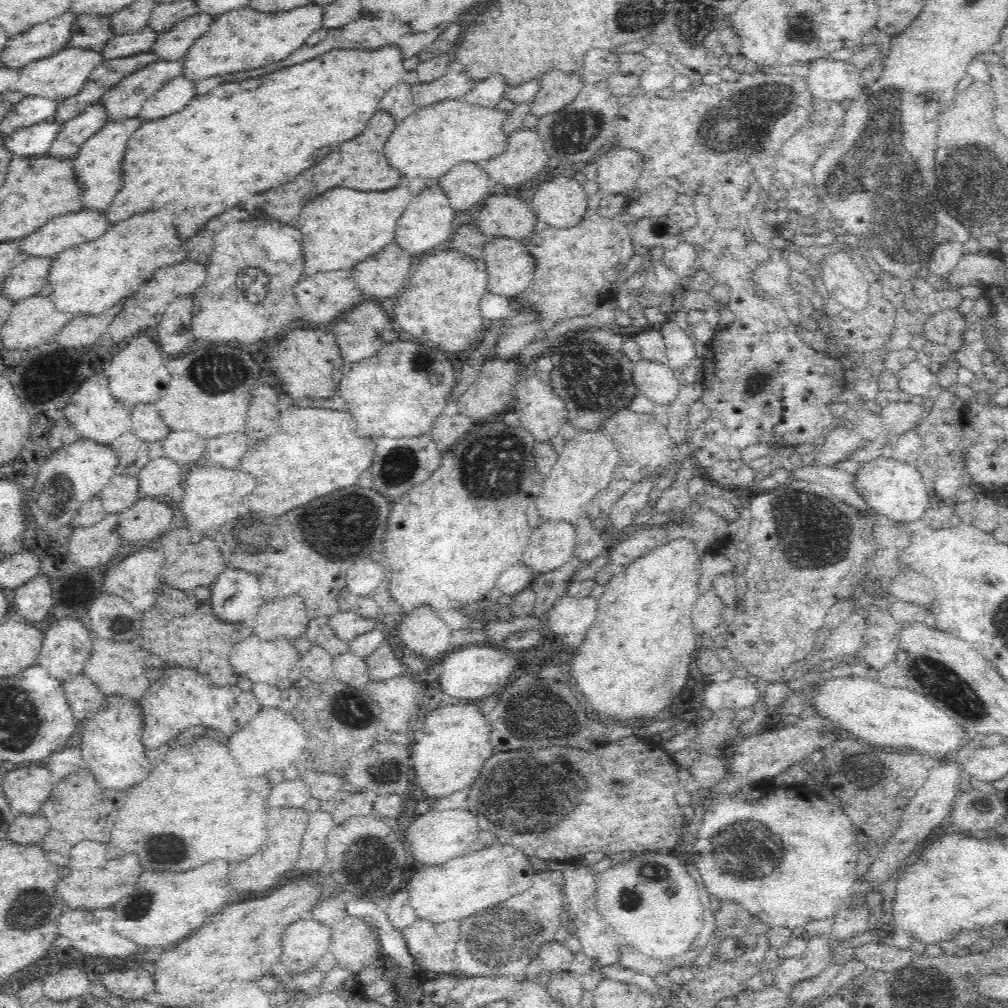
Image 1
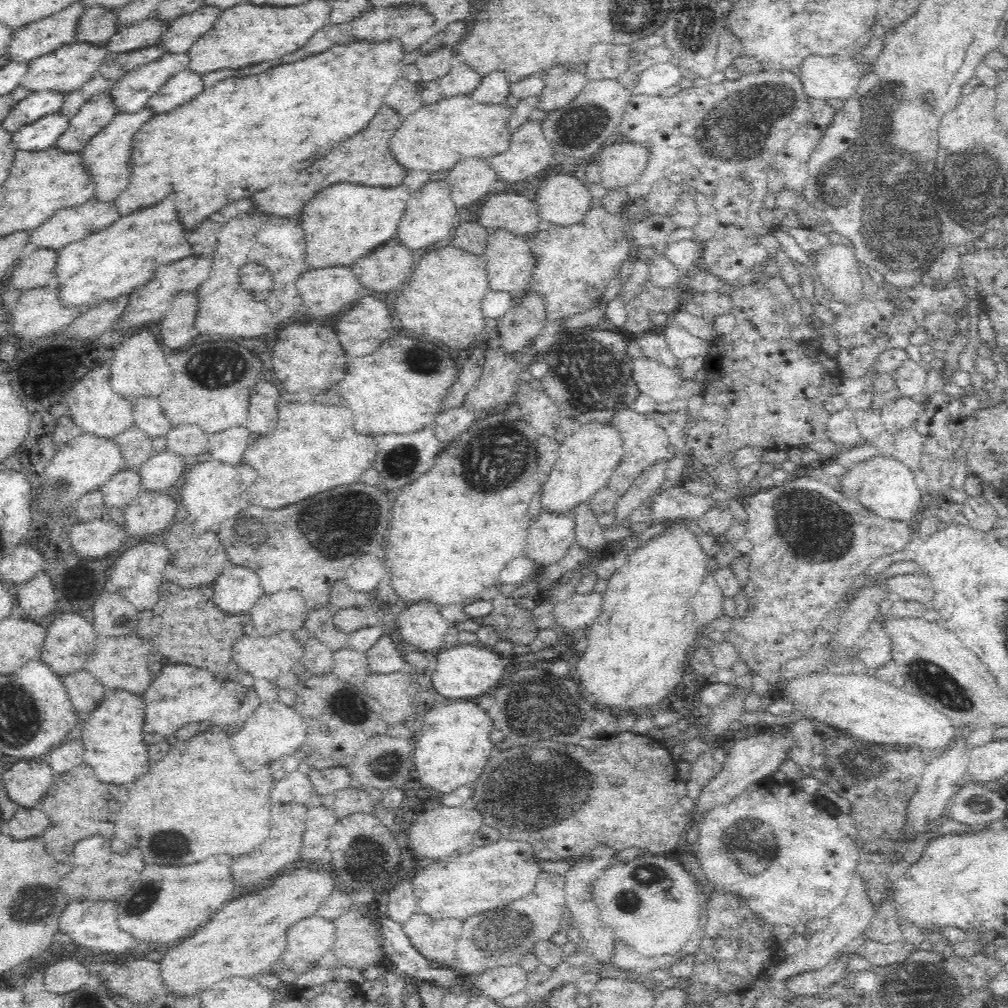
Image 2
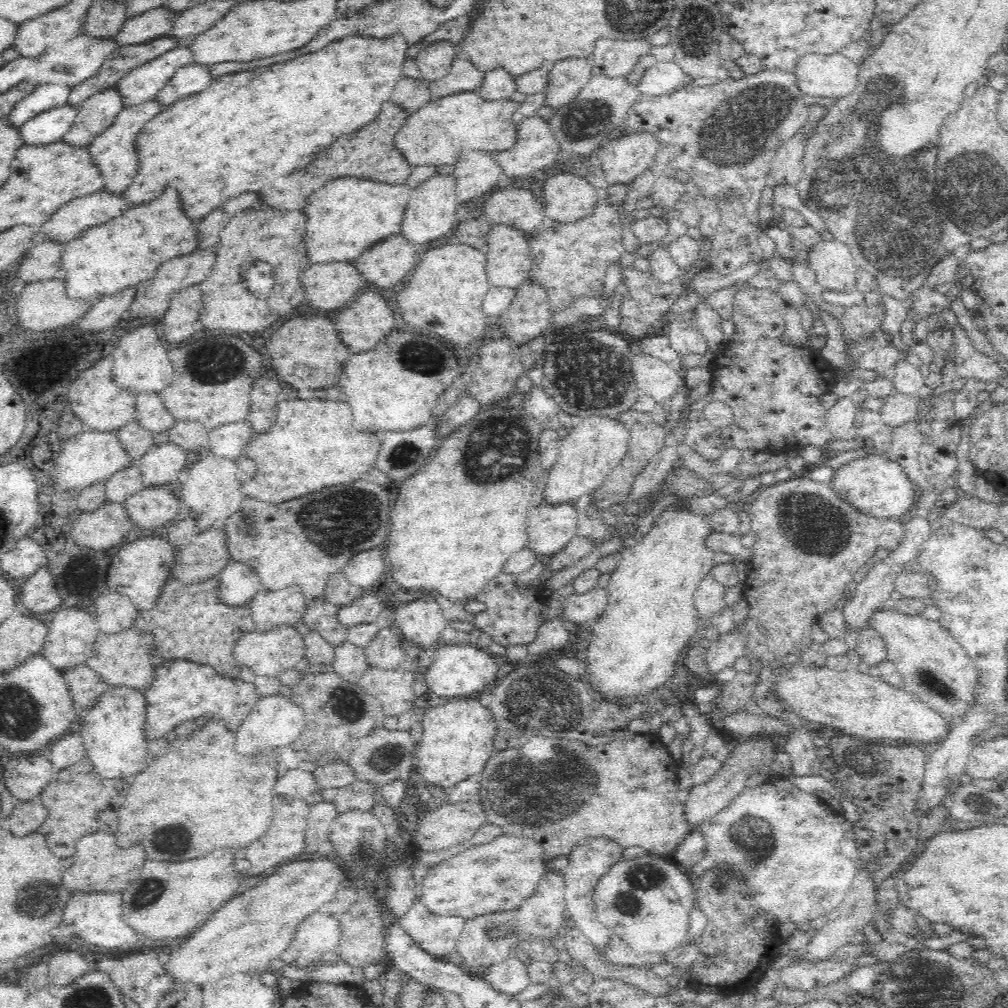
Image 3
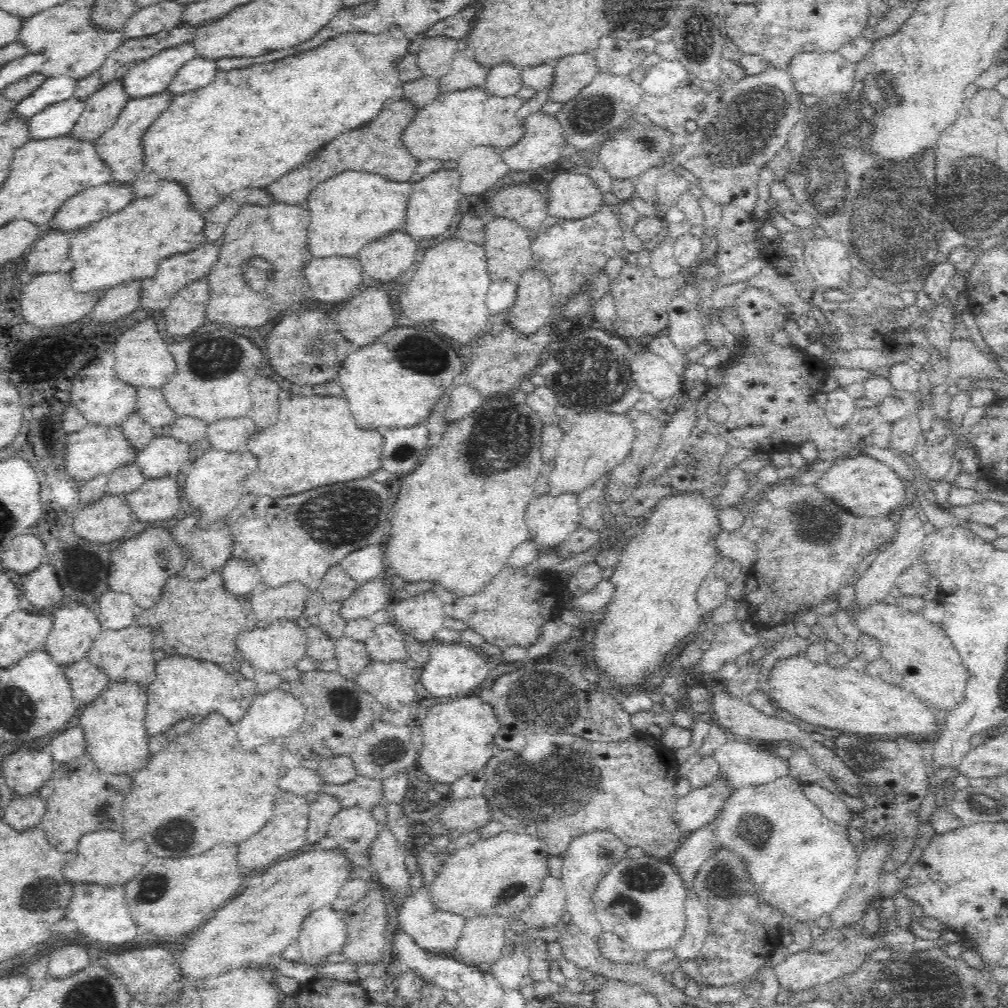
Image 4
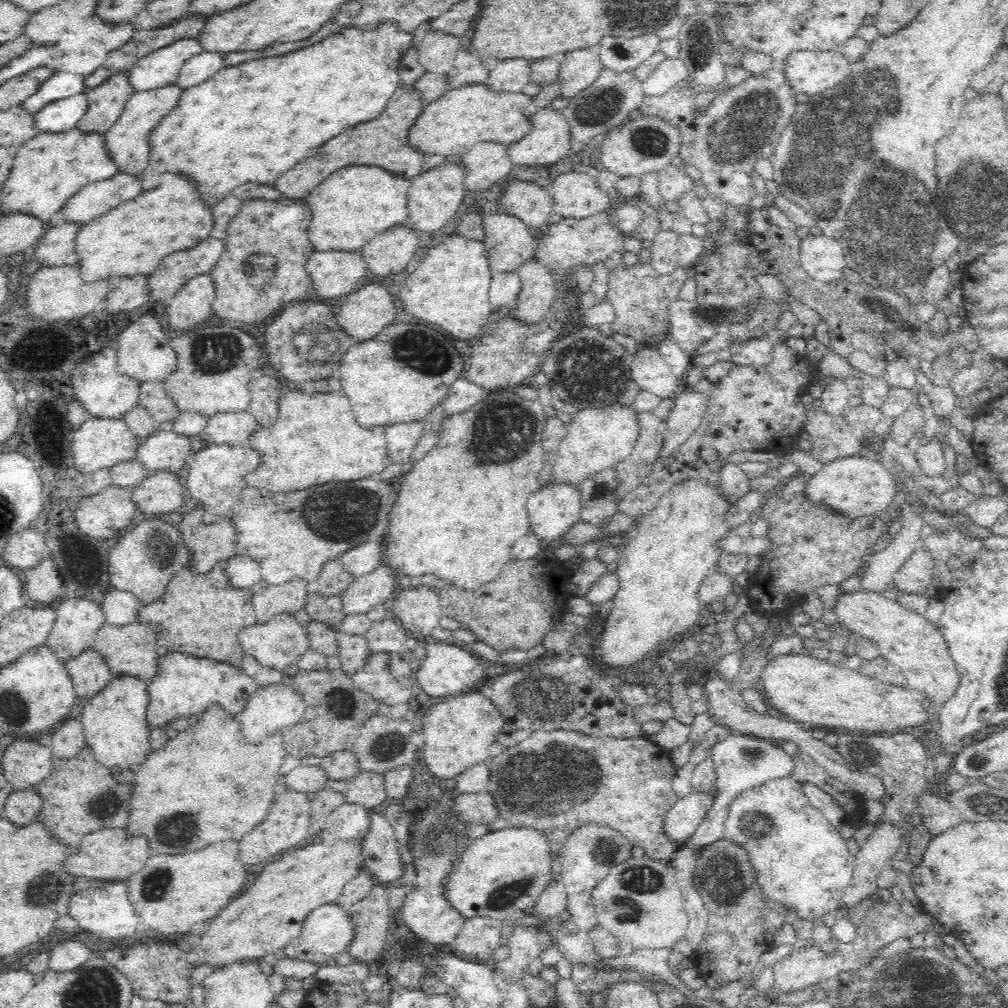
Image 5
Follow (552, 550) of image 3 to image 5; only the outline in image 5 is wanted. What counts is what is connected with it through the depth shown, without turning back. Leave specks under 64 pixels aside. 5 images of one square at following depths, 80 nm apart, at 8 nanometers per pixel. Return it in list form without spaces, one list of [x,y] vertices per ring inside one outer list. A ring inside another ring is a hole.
[[[555,483],[538,492],[528,498],[532,534],[544,547],[557,545],[572,526],[582,520],[579,488]]]

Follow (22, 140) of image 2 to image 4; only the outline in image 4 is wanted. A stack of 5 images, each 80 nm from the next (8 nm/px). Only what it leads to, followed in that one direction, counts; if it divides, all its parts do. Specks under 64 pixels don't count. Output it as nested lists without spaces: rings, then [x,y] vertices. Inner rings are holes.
[[[75,98],[44,108],[26,121],[29,139],[48,140],[68,135],[82,111],[83,102]]]

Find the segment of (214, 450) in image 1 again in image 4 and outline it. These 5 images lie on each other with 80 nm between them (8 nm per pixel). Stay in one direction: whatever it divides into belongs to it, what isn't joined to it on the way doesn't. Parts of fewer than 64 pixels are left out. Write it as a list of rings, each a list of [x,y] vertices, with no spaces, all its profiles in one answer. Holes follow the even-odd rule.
[[[248,415],[236,420],[218,420],[207,425],[207,439],[212,442],[214,450],[218,452],[242,452],[250,436],[254,434],[254,422]]]

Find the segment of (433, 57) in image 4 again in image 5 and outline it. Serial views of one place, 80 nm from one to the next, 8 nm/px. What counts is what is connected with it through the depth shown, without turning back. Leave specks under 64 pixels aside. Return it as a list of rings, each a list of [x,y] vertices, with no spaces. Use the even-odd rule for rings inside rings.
[[[429,31],[418,46],[419,64],[426,73],[445,75],[454,66],[455,58],[466,41],[444,32]]]

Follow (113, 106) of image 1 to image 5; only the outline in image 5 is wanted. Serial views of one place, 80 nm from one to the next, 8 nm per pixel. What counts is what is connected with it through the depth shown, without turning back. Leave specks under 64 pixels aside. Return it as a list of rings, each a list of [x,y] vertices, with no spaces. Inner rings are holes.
[[[184,38],[138,60],[127,72],[132,93],[146,93],[174,84],[183,64],[204,51],[197,38]]]

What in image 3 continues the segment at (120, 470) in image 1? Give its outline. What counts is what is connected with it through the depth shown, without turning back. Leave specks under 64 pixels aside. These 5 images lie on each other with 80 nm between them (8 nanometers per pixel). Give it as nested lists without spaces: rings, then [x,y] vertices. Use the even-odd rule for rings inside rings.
[[[136,419],[126,423],[116,434],[118,441],[128,453],[131,467],[141,469],[144,456],[147,456],[150,448],[155,444],[153,434],[142,428]]]

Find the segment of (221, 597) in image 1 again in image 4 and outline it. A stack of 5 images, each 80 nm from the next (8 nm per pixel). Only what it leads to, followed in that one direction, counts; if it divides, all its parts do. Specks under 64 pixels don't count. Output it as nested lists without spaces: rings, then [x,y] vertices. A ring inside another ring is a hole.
[[[232,558],[222,567],[222,580],[228,594],[234,598],[250,596],[250,592],[260,584],[260,574],[257,566],[248,560]]]

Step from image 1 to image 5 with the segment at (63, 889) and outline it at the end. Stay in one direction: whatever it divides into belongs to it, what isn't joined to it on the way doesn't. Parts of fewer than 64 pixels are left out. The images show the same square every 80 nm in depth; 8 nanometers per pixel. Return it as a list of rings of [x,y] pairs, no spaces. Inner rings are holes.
[[[101,828],[84,836],[76,854],[70,856],[64,864],[66,872],[76,878],[92,878],[94,880],[127,880],[140,872],[152,854],[145,836],[134,838],[128,836],[124,828]]]

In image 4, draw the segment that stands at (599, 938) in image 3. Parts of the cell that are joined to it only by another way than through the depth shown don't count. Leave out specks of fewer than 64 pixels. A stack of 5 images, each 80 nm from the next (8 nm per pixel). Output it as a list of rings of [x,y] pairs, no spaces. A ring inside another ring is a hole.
[[[588,832],[586,836],[580,836],[578,840],[574,840],[574,844],[568,848],[570,850],[560,854],[563,862],[561,879],[564,882],[567,896],[565,910],[572,917],[571,923],[588,937],[597,940],[598,936],[602,934],[603,927],[595,916],[595,904],[591,899],[593,892],[616,862],[620,862],[626,857],[629,846],[622,844],[616,836],[612,836],[608,832]]]

